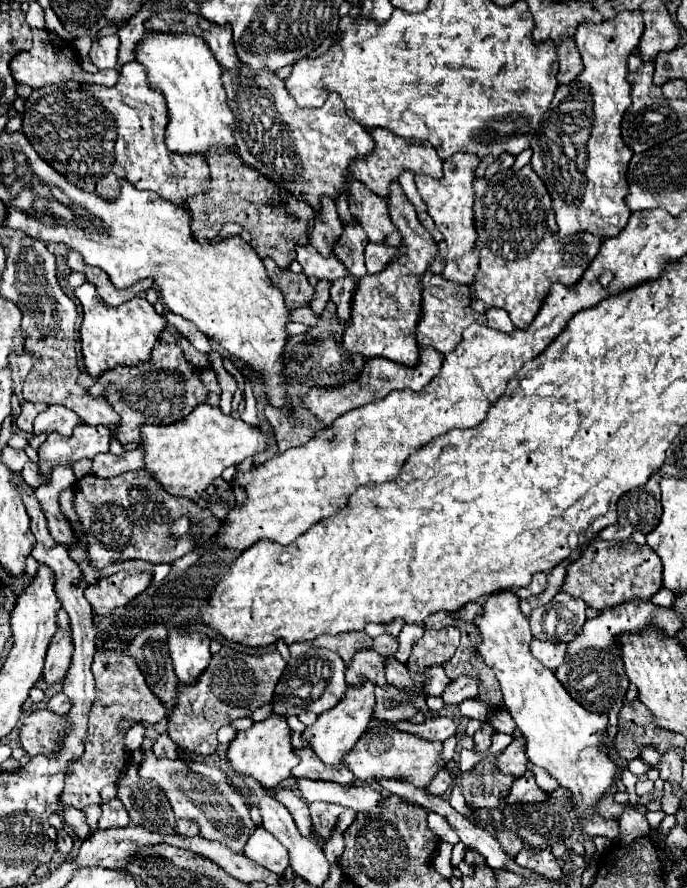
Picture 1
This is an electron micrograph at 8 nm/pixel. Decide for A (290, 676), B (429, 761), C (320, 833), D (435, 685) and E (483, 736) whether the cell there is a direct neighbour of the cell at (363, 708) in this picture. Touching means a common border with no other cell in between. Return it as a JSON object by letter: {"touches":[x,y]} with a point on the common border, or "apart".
{"A":{"touches":[335,704]},"B":{"touches":[354,745]},"C":"apart","D":"apart","E":"apart"}

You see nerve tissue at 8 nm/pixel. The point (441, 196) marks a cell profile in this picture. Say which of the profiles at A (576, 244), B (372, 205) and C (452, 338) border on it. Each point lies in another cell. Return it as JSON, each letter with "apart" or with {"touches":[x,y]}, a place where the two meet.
{"A":{"touches":[475,231]},"B":"apart","C":{"touches":[453,281]}}

